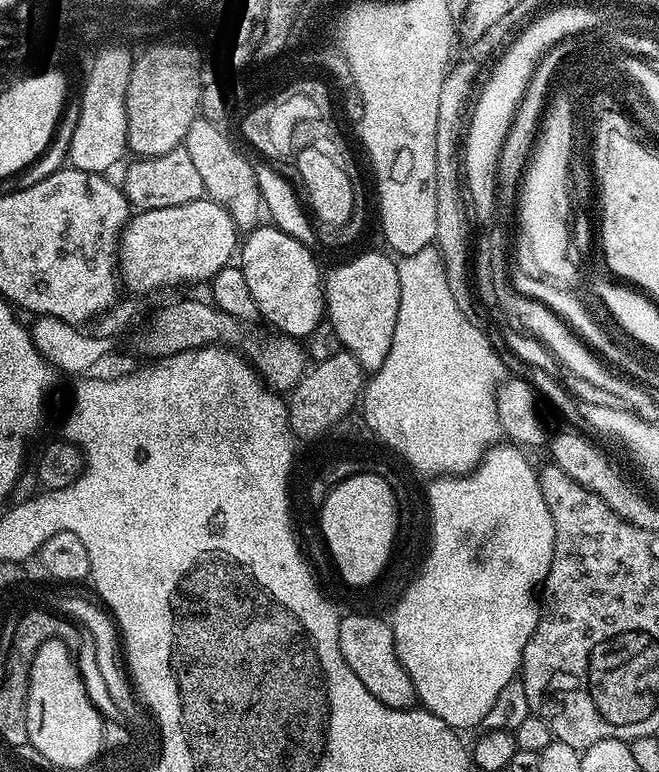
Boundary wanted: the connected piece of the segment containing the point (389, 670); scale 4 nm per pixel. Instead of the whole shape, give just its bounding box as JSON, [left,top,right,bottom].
[338,612,415,708]

